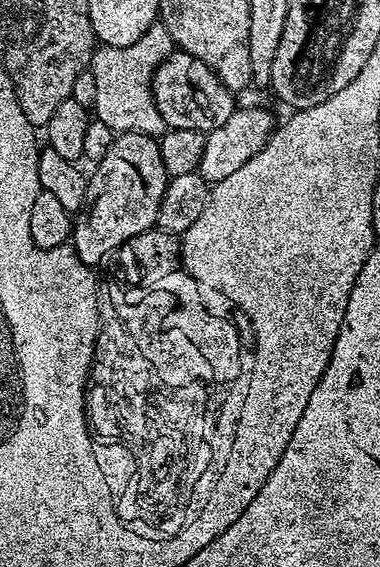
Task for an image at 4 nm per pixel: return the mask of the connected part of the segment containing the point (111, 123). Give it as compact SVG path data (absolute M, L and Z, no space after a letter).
M161 23L153 24L137 43L129 43L129 47L120 49L108 49L106 47L96 48L91 57L89 70L96 79L96 101L93 106L93 117L107 129L112 129L112 134L121 133L144 133L153 138L158 138L164 132L165 126L161 119L161 111L157 111L157 103L153 99L151 84L153 75L157 71L159 64L173 51L173 42L169 31Z

